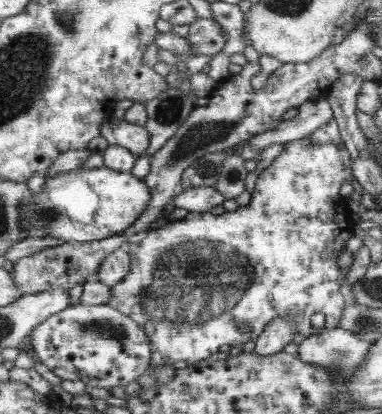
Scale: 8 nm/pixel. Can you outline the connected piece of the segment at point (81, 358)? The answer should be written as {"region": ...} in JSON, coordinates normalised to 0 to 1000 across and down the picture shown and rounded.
{"region":[[[283,734],[267,737],[215,737],[175,742],[120,771],[99,790],[81,800],[84,838],[99,857],[105,874],[115,874],[131,896],[139,896],[160,915],[199,915],[241,935],[309,935],[309,930],[335,930],[366,911],[382,891],[393,889],[393,838],[390,819],[382,816],[380,800],[372,797],[356,775],[338,763],[322,761],[317,751],[288,742]]]}

